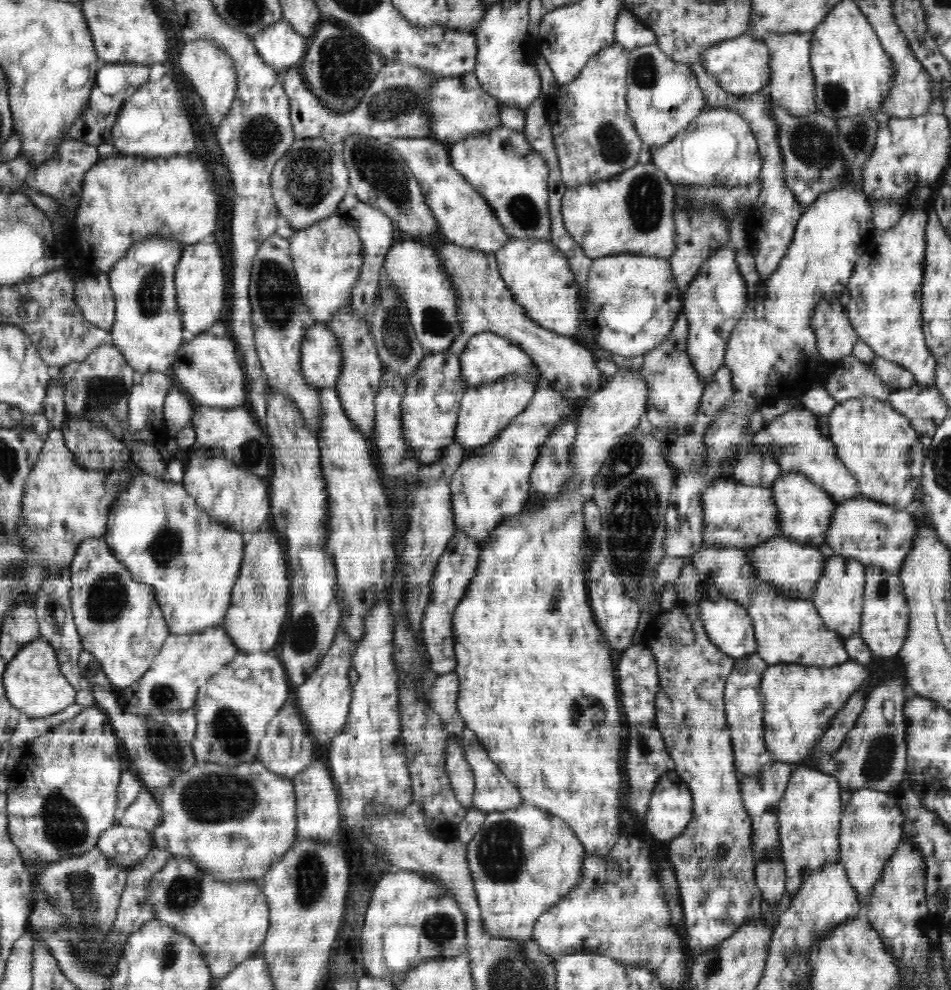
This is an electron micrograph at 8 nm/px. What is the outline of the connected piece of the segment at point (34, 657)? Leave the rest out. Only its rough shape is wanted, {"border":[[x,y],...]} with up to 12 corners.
{"border":[[48,640],[7,662],[12,706],[46,718],[75,702]]}

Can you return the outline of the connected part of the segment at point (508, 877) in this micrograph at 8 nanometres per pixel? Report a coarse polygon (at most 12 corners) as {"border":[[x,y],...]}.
{"border":[[522,801],[467,844],[484,929],[518,941],[586,856],[561,818]]}

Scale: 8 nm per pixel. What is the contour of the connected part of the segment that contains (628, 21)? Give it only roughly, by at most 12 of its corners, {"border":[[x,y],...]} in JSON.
{"border":[[632,11],[617,16],[614,42],[633,51],[656,36]]}

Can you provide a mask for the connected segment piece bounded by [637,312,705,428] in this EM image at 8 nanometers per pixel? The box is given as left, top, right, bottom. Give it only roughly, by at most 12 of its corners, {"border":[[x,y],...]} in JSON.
{"border":[[682,312],[637,360],[649,404],[682,428],[705,390],[687,353]]}

